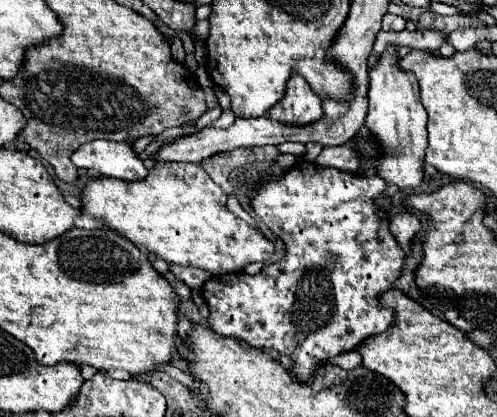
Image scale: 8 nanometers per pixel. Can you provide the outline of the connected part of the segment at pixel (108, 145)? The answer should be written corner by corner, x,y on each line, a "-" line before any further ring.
86,142
72,154
72,162
76,168
98,170
102,176
126,182
140,182
148,176
148,170
128,142

